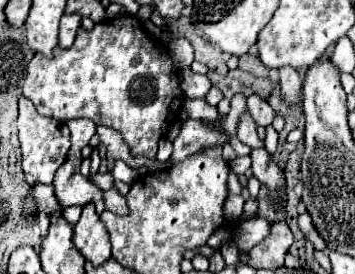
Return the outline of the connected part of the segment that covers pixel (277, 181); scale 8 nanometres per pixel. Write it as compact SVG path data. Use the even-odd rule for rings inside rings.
M253 149L251 151L251 161L253 161L253 165L251 165L253 175L261 183L265 183L273 193L279 191L281 185L283 185L283 171L273 163L267 149Z

